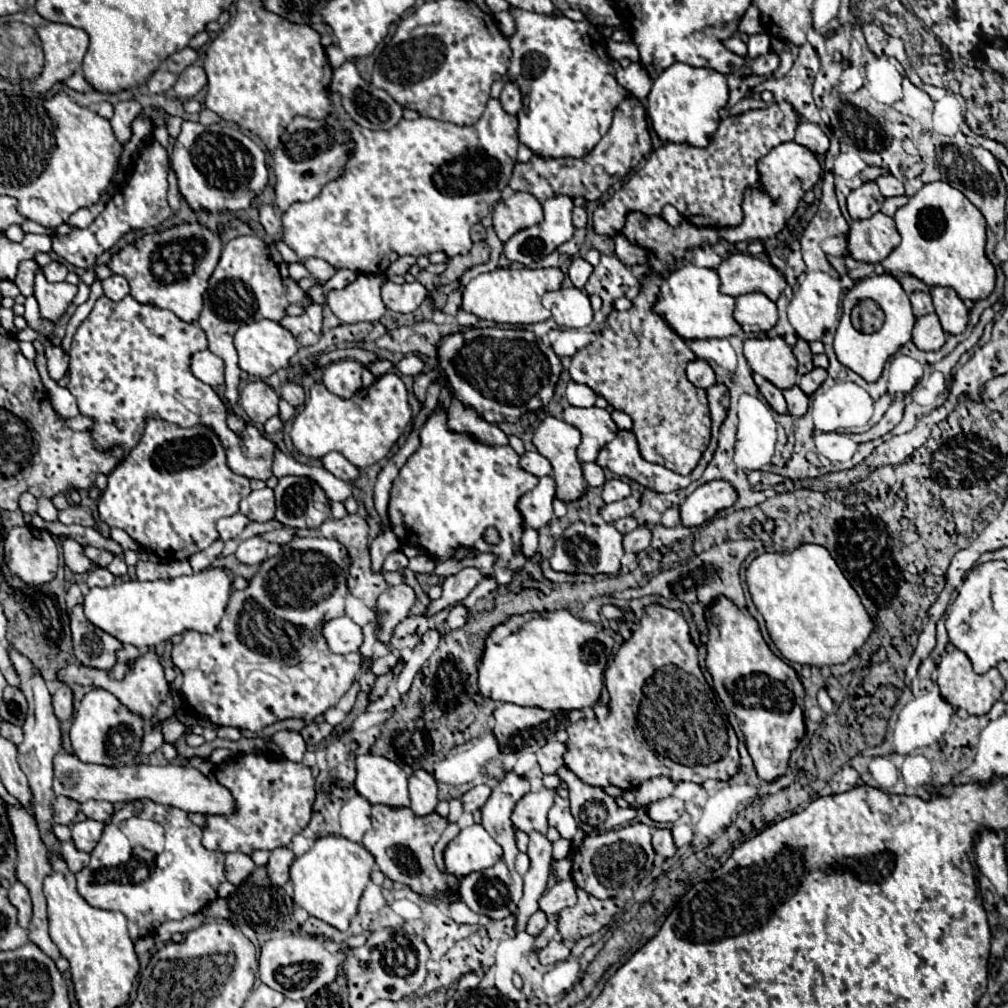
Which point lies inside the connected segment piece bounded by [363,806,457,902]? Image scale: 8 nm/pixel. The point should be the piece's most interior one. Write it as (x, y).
(402, 844)

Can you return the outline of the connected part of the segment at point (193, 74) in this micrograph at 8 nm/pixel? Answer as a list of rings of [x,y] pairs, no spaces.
[[[193,64],[193,66],[185,68],[185,70],[179,74],[179,78],[177,78],[175,86],[173,86],[173,92],[175,92],[175,96],[177,96],[179,100],[191,100],[193,96],[199,94],[199,90],[201,90],[205,84],[207,84],[205,70],[203,70],[201,66]]]

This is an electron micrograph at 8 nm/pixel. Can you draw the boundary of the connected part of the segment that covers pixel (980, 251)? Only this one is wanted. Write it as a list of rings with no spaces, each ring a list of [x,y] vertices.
[[[947,182],[925,184],[893,216],[901,244],[881,262],[885,272],[911,274],[933,286],[949,286],[961,300],[985,300],[995,288],[995,268],[985,254],[983,214]]]

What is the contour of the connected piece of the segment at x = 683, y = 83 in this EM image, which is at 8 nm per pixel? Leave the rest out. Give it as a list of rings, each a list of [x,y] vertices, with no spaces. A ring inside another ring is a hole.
[[[687,64],[669,66],[655,82],[647,96],[647,116],[659,140],[707,146],[719,124],[719,110],[727,106],[727,78],[711,68],[693,68]]]

